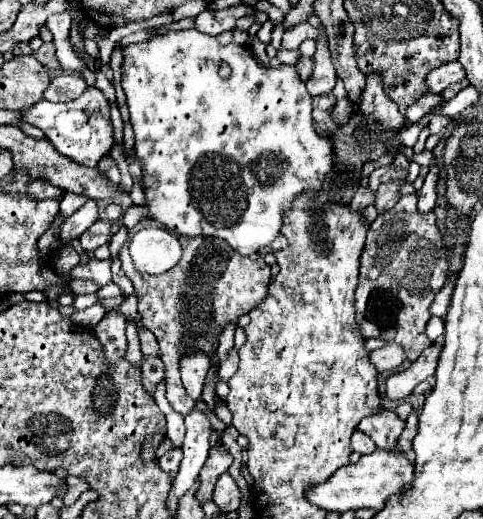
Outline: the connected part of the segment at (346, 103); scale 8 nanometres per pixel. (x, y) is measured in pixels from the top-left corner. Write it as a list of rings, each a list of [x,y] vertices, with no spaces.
[[[348,98],[338,99],[333,109],[333,118],[335,122],[343,126],[348,122],[348,114],[351,114],[351,112],[352,106],[350,100]]]

